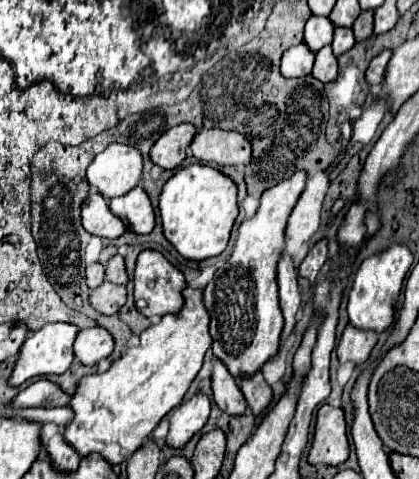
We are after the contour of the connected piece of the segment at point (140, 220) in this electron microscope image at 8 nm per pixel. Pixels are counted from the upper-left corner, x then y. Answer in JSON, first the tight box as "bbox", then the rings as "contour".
{"bbox":[109,187,155,235],"contour":[[[135,187],[127,195],[109,199],[109,209],[129,225],[127,231],[137,235],[147,235],[155,227],[155,213],[147,193],[141,187]]]}

